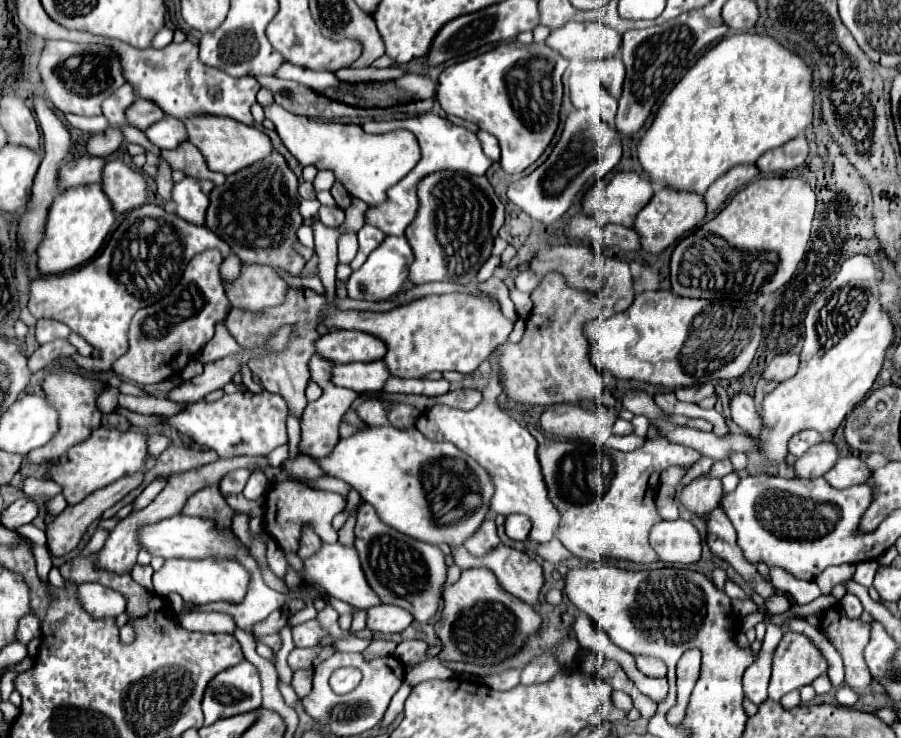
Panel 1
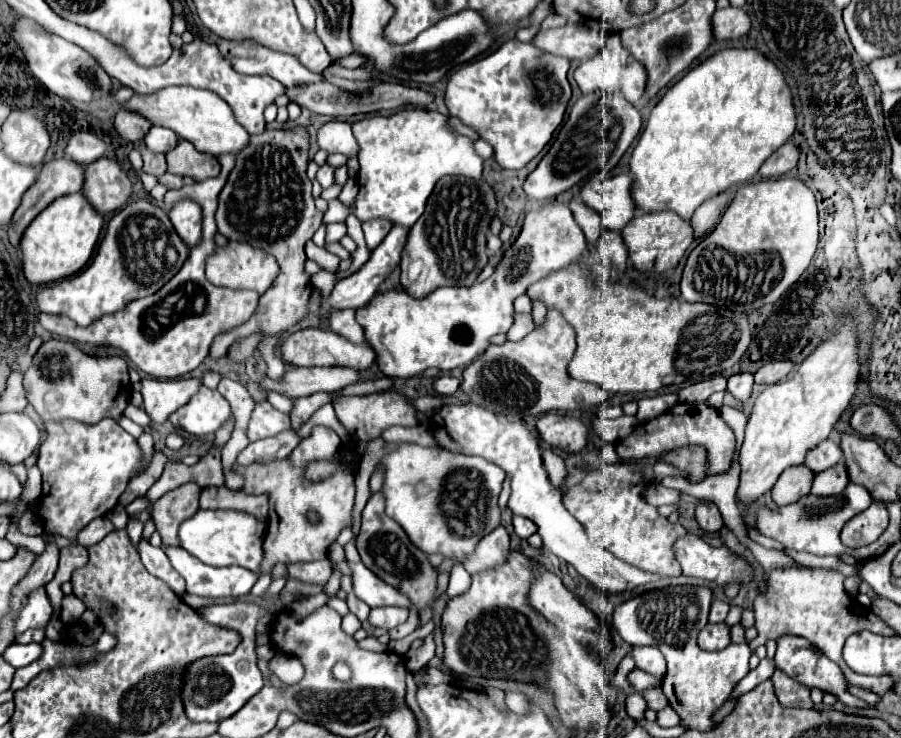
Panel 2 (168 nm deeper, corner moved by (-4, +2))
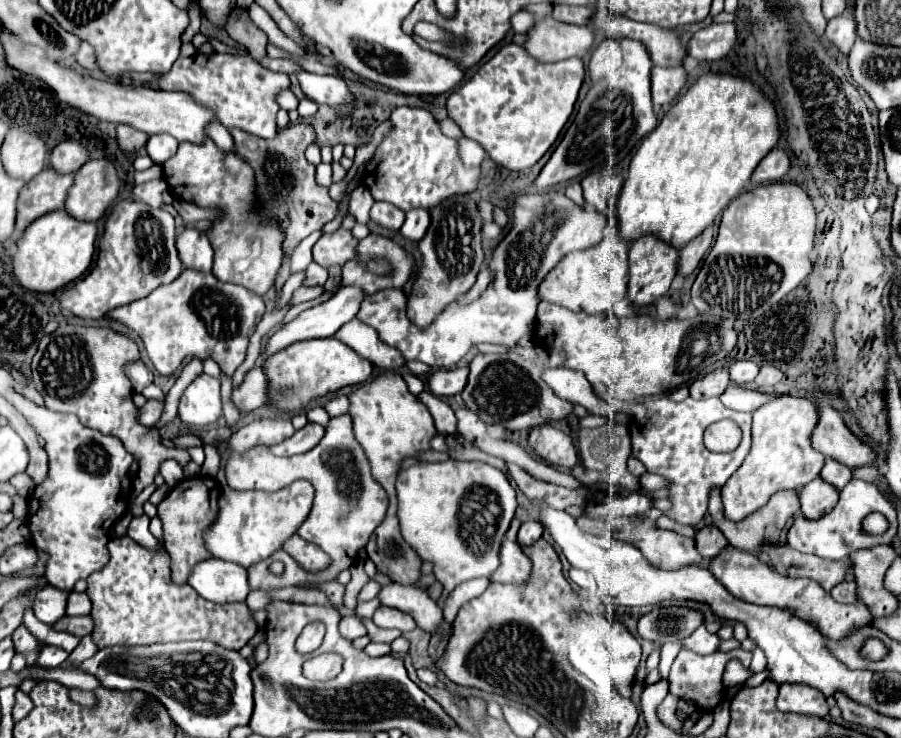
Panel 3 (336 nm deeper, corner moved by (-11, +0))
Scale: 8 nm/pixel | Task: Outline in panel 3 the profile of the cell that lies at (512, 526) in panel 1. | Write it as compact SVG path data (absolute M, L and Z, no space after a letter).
M536 520L524 522L520 526L520 530L518 530L518 542L522 546L530 546L530 544L534 544L542 536L542 532L544 532L544 528L542 528L540 522L536 522Z

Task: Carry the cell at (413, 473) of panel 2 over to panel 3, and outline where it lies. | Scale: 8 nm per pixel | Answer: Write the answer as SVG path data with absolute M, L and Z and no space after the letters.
M452 460L420 462L400 470L396 480L398 520L404 540L418 552L422 560L434 564L434 574L442 582L444 592L438 606L444 608L446 598L456 584L472 578L490 578L498 568L500 542L514 518L516 492L506 474L486 462Z

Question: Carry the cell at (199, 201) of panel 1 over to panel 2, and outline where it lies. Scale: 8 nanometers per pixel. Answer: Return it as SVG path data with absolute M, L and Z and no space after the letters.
M181 200L173 206L169 218L187 248L193 248L201 242L201 208L197 204L191 200Z

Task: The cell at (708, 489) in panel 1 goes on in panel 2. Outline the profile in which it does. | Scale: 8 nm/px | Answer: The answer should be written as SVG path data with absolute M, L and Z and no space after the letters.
M713 502L699 504L695 516L697 516L699 526L701 526L705 532L719 532L719 530L723 528L721 512L719 512L719 508L717 508Z

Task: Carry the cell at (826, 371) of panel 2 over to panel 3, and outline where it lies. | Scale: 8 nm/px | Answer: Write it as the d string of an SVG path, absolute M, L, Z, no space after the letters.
M796 392L780 394L754 412L750 454L744 458L740 470L736 470L722 488L726 518L740 522L748 514L762 508L774 492L800 490L820 474L826 458L824 454L812 450L810 442L818 418L820 408L816 398Z

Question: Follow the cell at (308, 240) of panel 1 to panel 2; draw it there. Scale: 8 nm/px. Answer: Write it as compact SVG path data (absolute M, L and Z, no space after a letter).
M411 108L391 116L363 118L353 124L353 136L359 144L359 194L353 206L331 200L323 216L325 224L345 222L349 214L355 214L361 222L387 218L393 224L405 224L409 228L423 214L429 194L443 176L481 178L483 158L475 154L473 142L453 132L447 124L447 116L439 112Z

